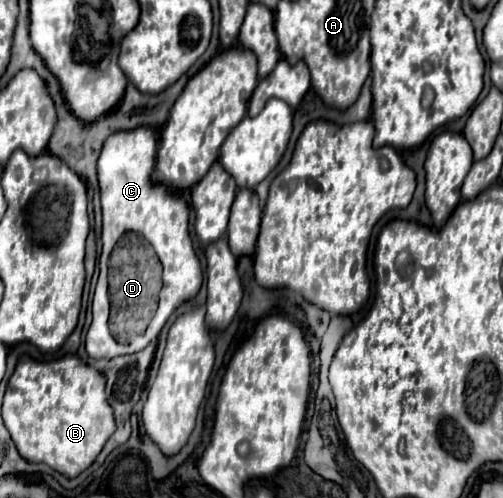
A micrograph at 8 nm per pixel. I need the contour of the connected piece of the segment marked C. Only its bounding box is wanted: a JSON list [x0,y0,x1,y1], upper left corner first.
[87,126,201,360]

